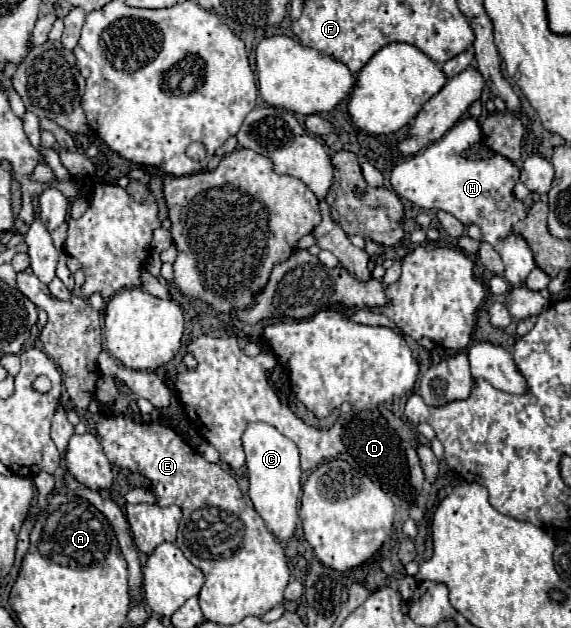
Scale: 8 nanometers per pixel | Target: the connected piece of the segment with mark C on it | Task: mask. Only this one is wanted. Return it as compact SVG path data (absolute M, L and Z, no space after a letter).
M262 422L250 424L242 436L242 442L246 452L246 468L250 478L248 494L252 498L252 504L256 512L262 516L268 530L278 540L290 540L298 524L298 498L302 494L302 484L300 484L302 470L300 470L298 448L276 428Z

